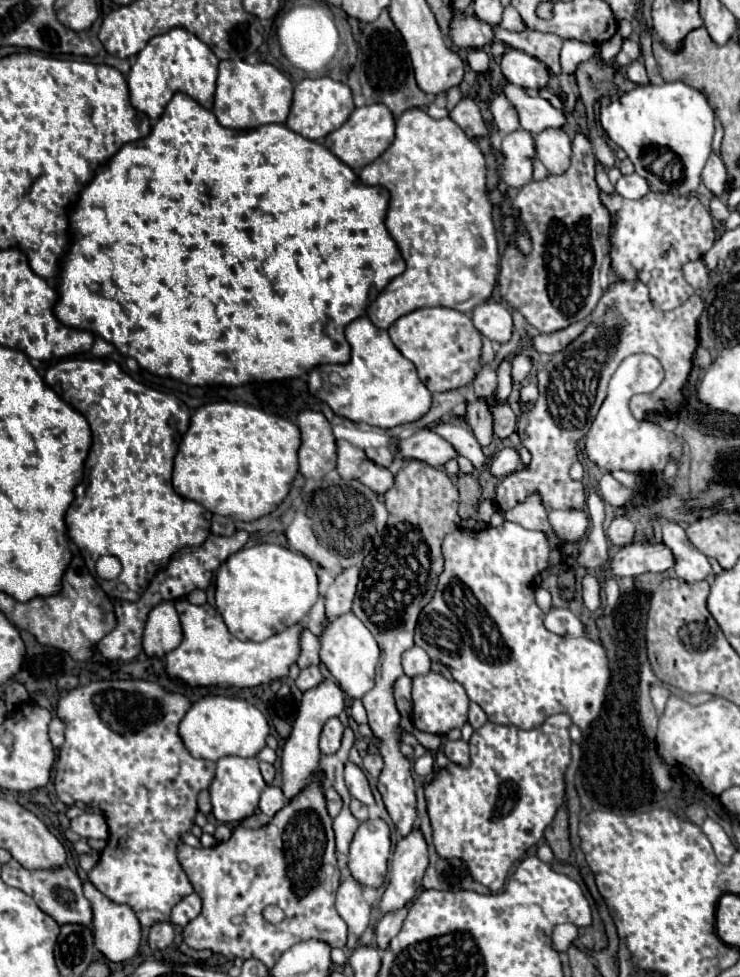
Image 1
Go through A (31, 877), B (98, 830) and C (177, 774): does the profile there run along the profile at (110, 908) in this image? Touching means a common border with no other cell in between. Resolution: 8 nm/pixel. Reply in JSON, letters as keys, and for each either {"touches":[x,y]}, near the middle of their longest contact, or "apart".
{"A":{"touches":[89,901]},"B":"apart","C":{"touches":[115,902]}}

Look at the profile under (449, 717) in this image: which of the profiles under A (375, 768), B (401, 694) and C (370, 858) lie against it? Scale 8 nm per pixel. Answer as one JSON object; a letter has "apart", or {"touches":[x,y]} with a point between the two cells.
{"A":"apart","B":{"touches":[411,698]},"C":"apart"}

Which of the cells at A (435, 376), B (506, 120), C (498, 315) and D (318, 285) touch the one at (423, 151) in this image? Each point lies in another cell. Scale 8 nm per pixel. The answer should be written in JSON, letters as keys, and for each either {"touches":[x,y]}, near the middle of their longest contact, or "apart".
{"A":{"touches":[429,306]},"B":"apart","C":{"touches":[480,304]},"D":{"touches":[388,232]}}

